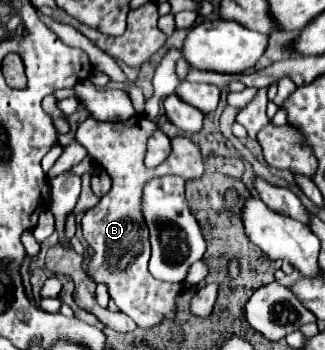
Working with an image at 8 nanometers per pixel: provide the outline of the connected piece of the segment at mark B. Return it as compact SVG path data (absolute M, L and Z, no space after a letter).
M136 114L131 120L119 122L119 126L117 122L97 122L93 118L87 118L83 124L79 124L75 140L113 180L109 194L105 194L97 206L87 210L81 220L83 238L95 250L89 262L89 276L95 282L105 282L109 286L109 296L115 300L121 312L135 320L139 328L151 328L163 316L175 316L175 296L181 292L183 286L161 282L147 270L151 246L147 224L143 222L143 186L151 178L165 174L179 174L185 180L199 178L204 174L204 165L197 144L193 144L189 138L173 138L173 150L169 158L161 166L147 170L143 166L145 142L151 132L157 130L157 124L146 119L143 114Z

